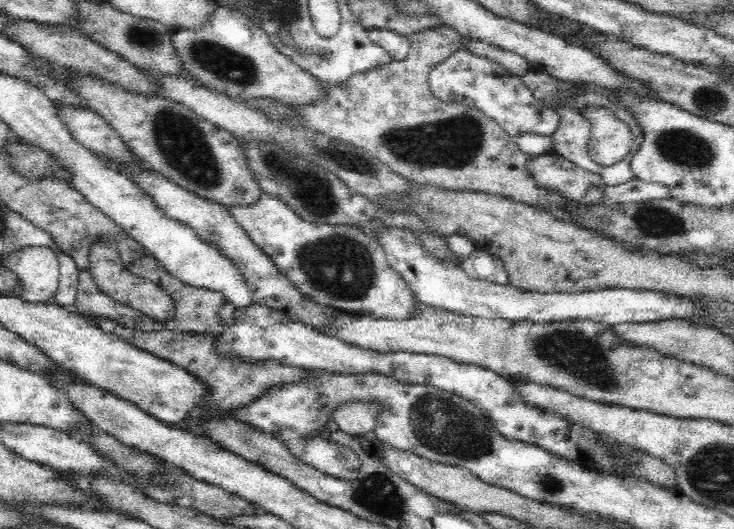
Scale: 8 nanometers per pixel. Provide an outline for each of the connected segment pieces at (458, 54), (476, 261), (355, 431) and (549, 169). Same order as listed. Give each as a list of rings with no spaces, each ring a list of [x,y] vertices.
[[[464,37],[464,42],[456,52],[437,64],[429,74],[429,86],[441,101],[468,105],[481,110],[496,121],[511,137],[520,133],[552,135],[560,122],[555,110],[537,100],[533,92],[521,81],[521,77],[512,75],[502,64],[473,53]]]
[[[476,250],[469,258],[461,260],[459,266],[473,280],[486,280],[493,284],[505,285],[507,272],[503,263],[495,255]]]
[[[354,401],[332,408],[332,419],[338,429],[356,438],[375,429],[380,413],[376,402]]]
[[[554,152],[529,159],[525,168],[538,186],[562,193],[565,198],[569,198],[576,204],[599,204],[607,187],[604,179],[599,174],[584,170],[583,167]]]

